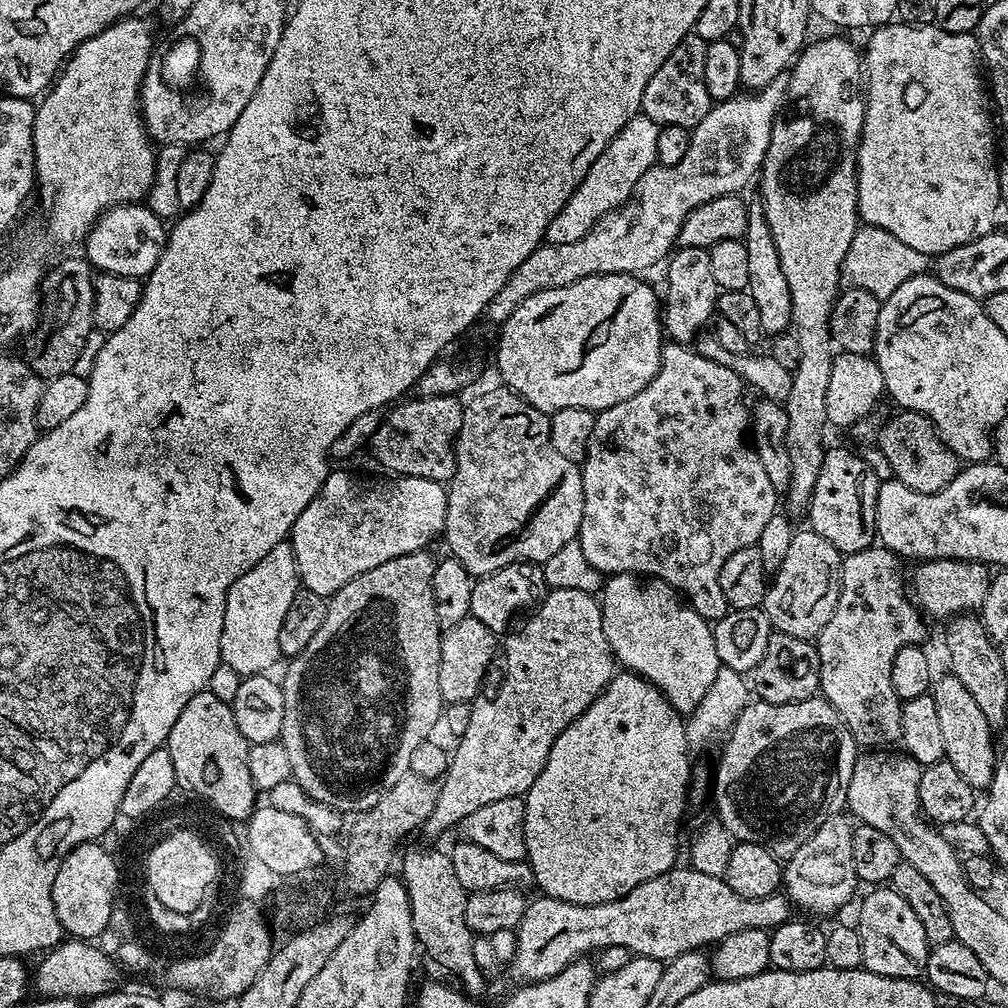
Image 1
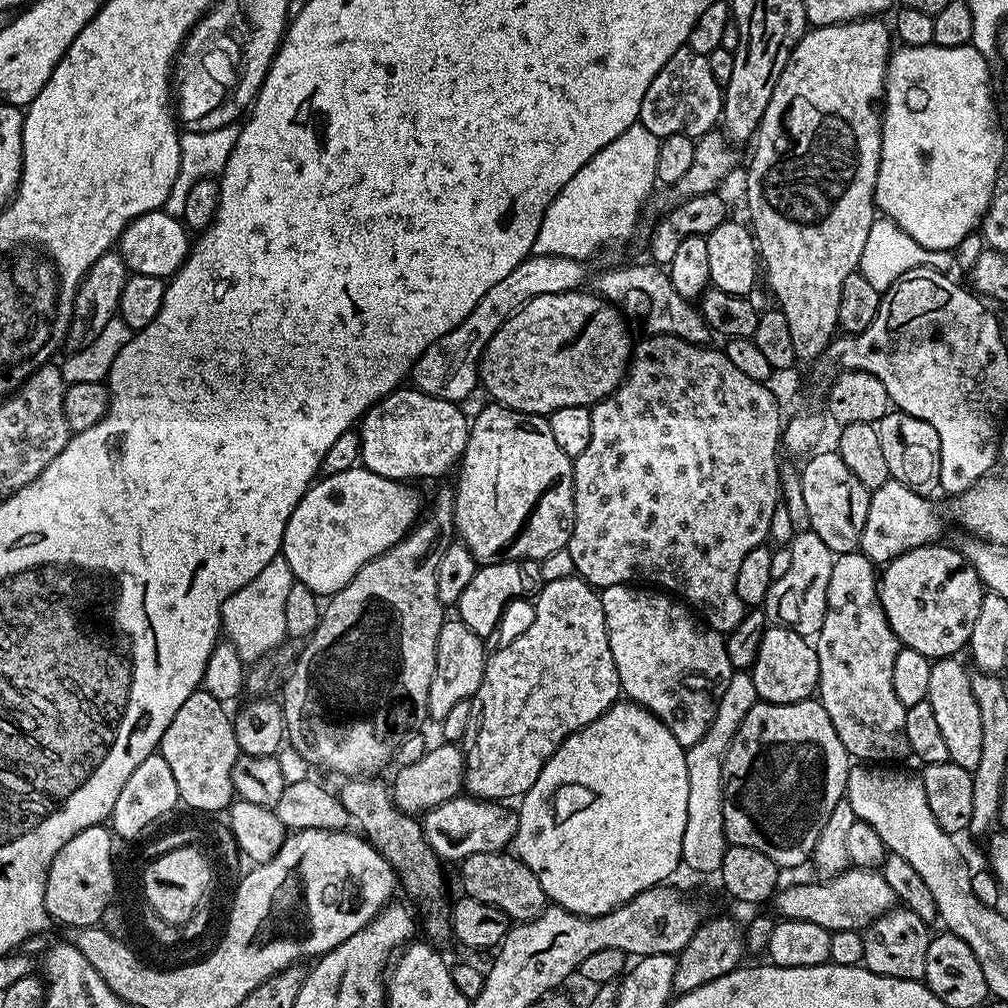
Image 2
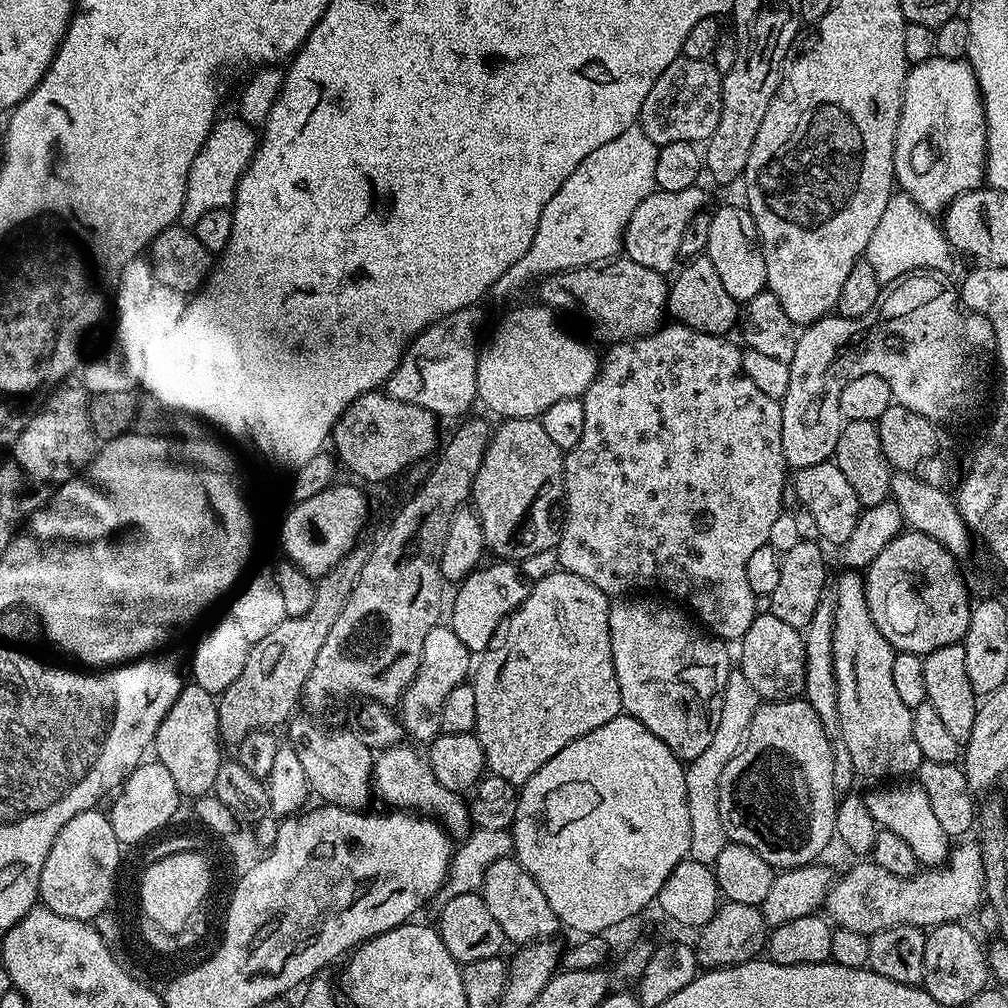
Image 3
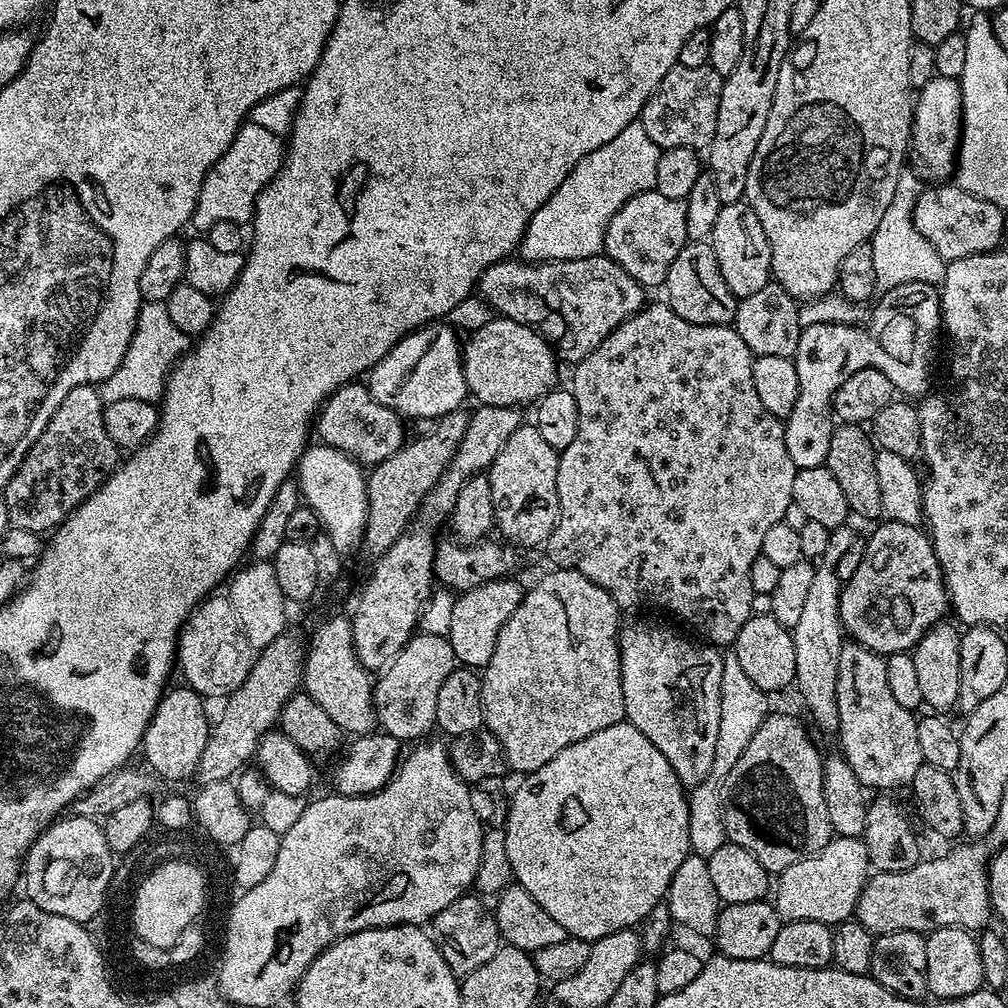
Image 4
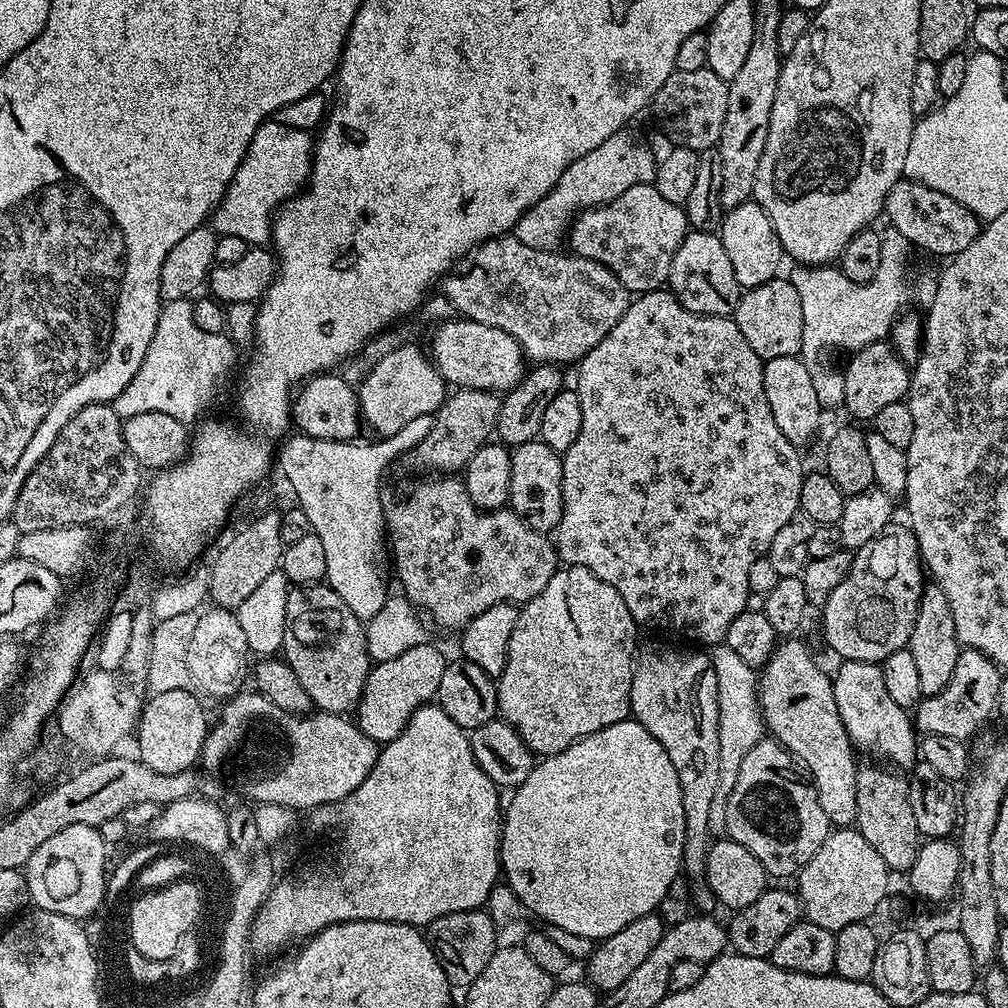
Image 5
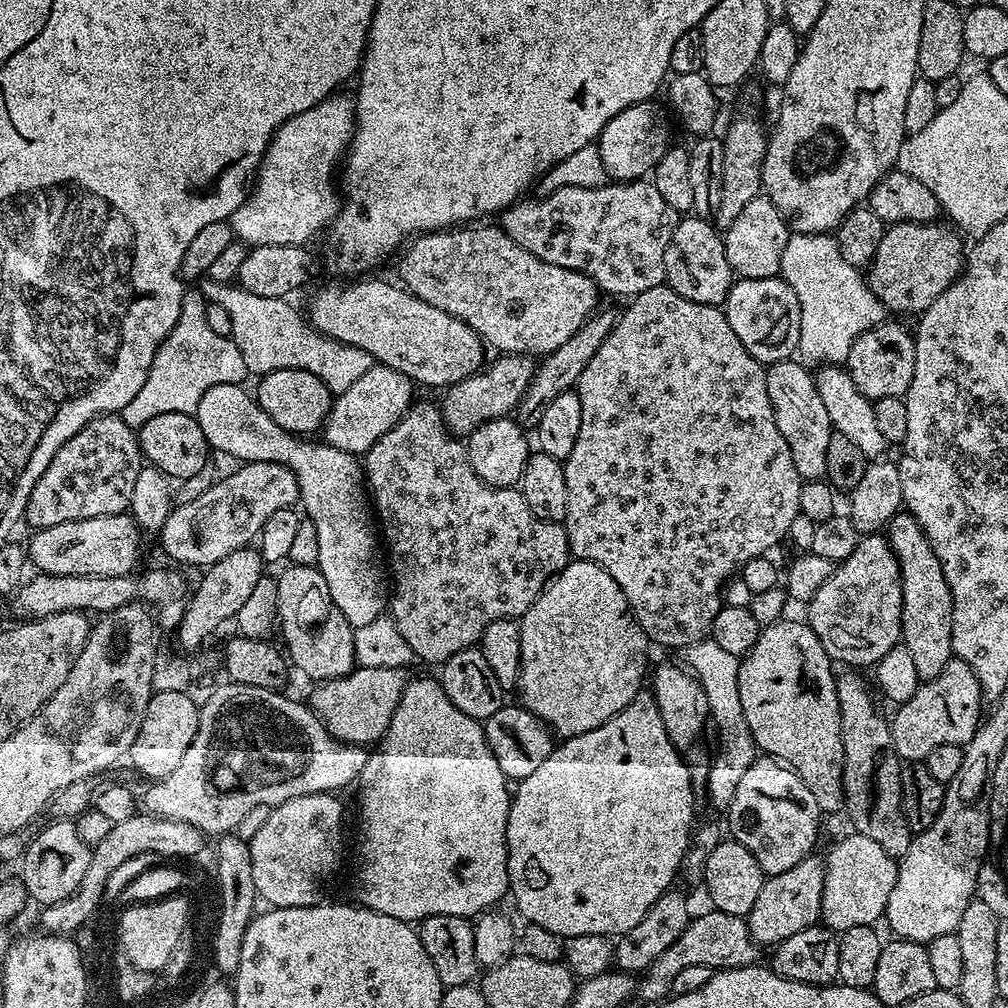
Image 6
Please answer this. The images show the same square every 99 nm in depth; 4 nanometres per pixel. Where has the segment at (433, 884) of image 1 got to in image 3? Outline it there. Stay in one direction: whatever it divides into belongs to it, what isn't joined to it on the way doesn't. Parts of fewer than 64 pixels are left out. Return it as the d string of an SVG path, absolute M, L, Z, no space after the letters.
M293 715L286 725L288 731L287 743L292 746L302 762L303 773L306 774L306 782L313 793L321 796L324 804L333 804L339 808L350 808L353 810L364 810L369 807L368 799L373 799L374 789L372 786L372 766L374 763L374 752L368 747L367 739L359 731L348 728L319 728L313 717Z

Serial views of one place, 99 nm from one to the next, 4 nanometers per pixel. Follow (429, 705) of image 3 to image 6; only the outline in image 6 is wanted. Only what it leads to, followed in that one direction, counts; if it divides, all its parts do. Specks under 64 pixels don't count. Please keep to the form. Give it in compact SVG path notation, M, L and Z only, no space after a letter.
M355 667L349 676L317 683L312 692L310 707L328 728L335 740L357 746L375 745L384 739L386 730L398 710L398 702L409 677L402 668Z

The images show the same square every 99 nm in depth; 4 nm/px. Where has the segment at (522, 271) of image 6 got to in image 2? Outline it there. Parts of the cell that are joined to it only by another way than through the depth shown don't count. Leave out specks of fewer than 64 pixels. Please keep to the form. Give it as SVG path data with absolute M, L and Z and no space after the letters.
M655 263L628 264L625 268L608 268L596 280L595 295L619 306L629 317L637 316L644 323L644 332L653 336L677 336L691 344L709 343L714 333L695 303L674 290L667 271Z

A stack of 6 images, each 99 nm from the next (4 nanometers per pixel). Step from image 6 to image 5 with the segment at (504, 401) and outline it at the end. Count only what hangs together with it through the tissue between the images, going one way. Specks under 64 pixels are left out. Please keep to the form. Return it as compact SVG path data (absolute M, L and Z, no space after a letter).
M461 388L445 395L444 403L434 413L434 427L430 434L418 442L410 453L410 459L420 474L456 474L468 463L474 454L486 443L496 431L498 410L501 397L494 392L483 392L473 388Z

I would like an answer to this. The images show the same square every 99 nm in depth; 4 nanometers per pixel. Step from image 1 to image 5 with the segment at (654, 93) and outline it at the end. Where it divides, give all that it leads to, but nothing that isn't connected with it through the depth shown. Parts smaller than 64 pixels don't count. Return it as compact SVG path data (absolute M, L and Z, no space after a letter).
M708 67L702 70L674 71L652 99L650 113L656 124L672 139L677 148L693 148L701 153L705 148L719 145L722 122L726 122L728 81L718 78Z

